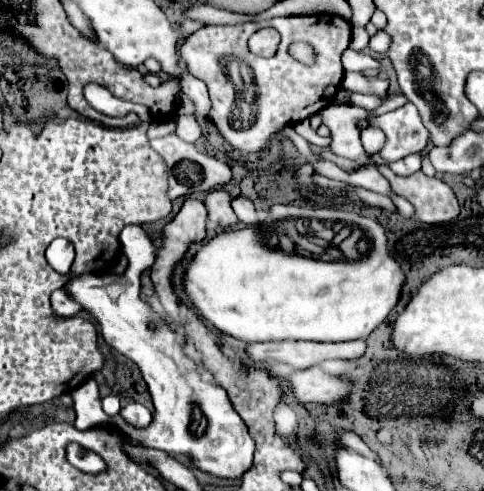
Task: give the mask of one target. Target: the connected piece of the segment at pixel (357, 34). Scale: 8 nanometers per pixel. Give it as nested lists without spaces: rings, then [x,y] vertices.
[[[355,27],[349,48],[353,49],[353,51],[363,51],[367,47],[367,43],[369,43],[367,31],[363,27]]]

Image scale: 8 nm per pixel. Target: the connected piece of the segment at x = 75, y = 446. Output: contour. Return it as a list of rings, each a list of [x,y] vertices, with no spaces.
[[[69,443],[67,445],[67,459],[71,465],[75,465],[77,469],[85,471],[85,473],[101,473],[107,471],[107,463],[103,461],[103,457],[79,443]]]

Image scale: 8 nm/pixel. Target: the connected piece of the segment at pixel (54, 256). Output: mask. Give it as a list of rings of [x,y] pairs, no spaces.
[[[55,239],[47,249],[47,261],[55,267],[57,273],[69,275],[71,273],[71,243],[67,239]]]

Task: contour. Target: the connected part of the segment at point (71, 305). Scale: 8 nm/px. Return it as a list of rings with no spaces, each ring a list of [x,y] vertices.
[[[57,289],[51,295],[51,307],[53,307],[55,315],[59,315],[59,317],[71,317],[81,311],[81,307],[63,289]]]

